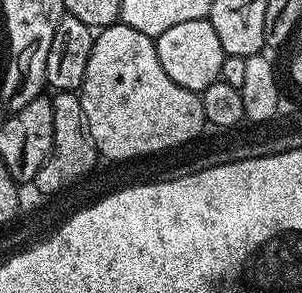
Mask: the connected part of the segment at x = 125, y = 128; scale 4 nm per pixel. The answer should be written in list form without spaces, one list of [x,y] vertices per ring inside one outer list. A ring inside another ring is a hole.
[[[115,24],[97,31],[92,56],[88,56],[80,97],[86,128],[94,147],[103,159],[110,158],[106,160],[111,163],[124,162],[128,158],[145,158],[148,154],[158,154],[161,150],[193,142],[203,133],[202,126],[207,125],[201,97],[195,91],[176,84],[172,76],[164,72],[155,39],[144,32],[136,32],[136,28],[131,26]]]

